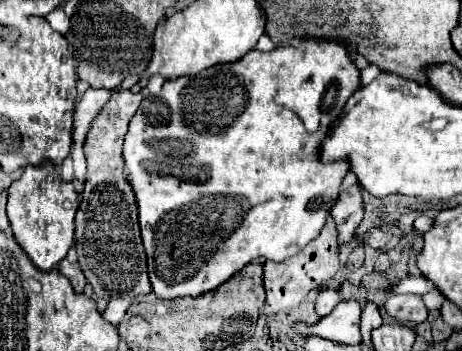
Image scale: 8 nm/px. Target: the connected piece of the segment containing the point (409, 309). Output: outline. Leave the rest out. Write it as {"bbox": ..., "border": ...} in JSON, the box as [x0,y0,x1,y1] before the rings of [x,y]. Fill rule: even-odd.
{"bbox":[383,295,427,323],"border":[[[395,295],[383,303],[389,317],[401,323],[423,323],[427,319],[427,307],[419,295]]]}

